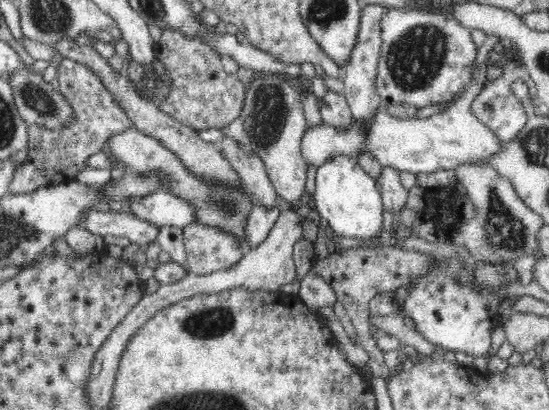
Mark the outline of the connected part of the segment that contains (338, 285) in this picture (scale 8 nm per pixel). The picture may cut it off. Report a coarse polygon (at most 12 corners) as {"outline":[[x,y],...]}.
{"outline":[[382,244],[313,264],[343,304],[372,377],[391,370],[369,332],[369,302],[389,294],[429,255]]}

